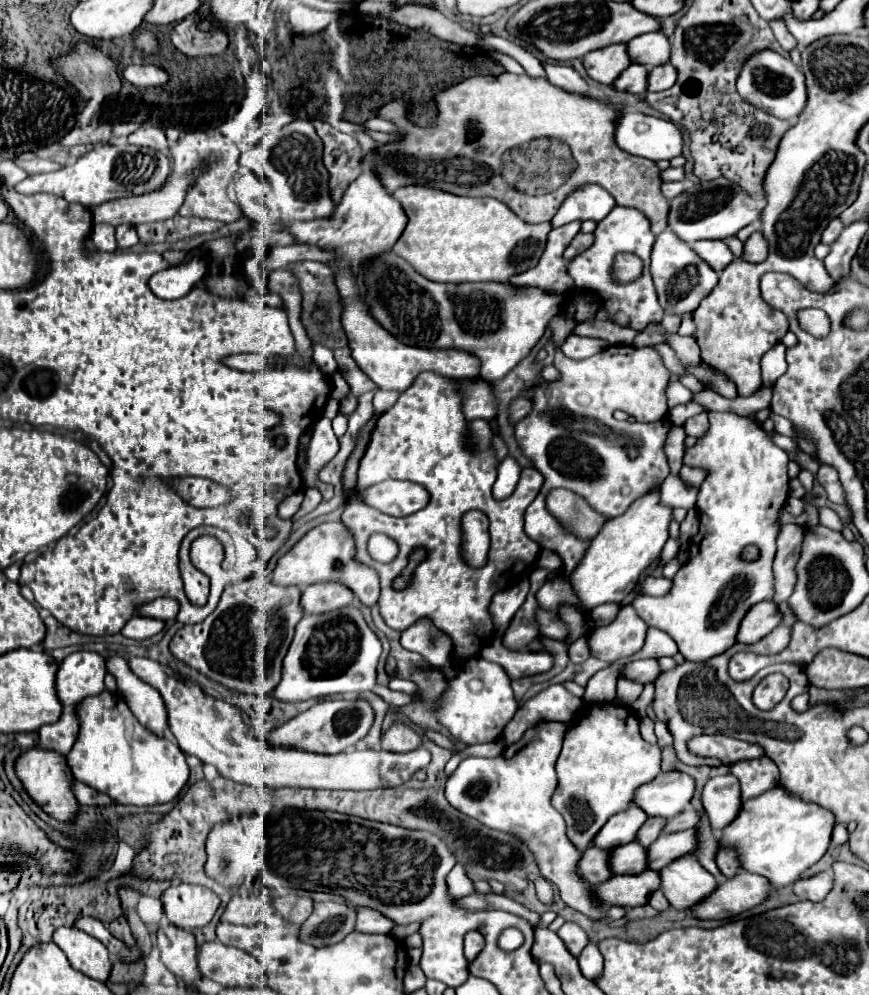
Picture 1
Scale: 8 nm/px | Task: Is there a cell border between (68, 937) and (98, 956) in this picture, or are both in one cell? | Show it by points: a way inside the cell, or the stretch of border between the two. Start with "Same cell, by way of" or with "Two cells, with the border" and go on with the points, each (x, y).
Same cell, by way of (71, 950), (94, 961)

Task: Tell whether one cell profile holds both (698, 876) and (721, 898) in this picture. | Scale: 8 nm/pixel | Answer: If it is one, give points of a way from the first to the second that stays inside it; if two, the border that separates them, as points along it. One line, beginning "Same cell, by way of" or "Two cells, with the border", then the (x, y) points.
Two cells, with the border (689, 912), (695, 906), (698, 906), (701, 902), (703, 902), (703, 900), (706, 900), (713, 892), (715, 892), (719, 883)

